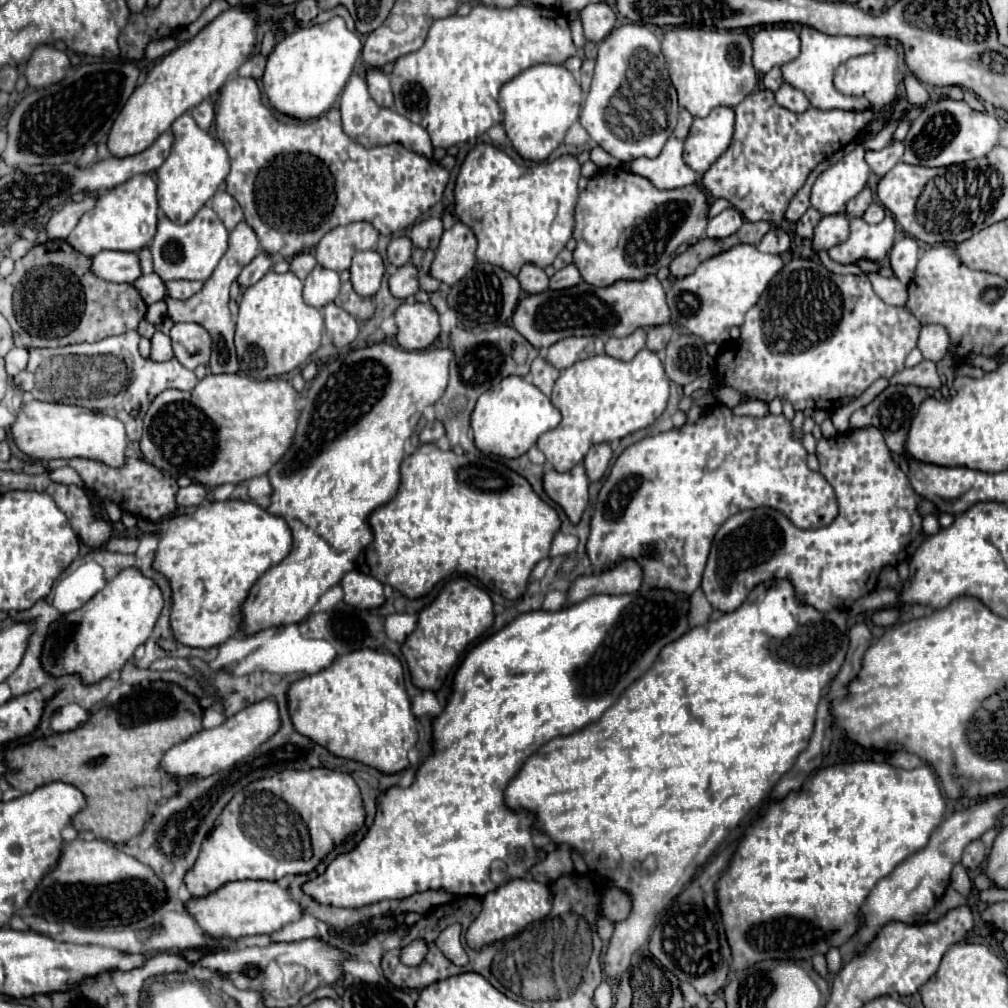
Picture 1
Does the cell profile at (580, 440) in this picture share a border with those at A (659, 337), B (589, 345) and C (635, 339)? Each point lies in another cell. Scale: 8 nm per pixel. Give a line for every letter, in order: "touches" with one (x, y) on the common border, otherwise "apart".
A: touches (651, 350)
B: touches (582, 359)
C: touches (622, 359)

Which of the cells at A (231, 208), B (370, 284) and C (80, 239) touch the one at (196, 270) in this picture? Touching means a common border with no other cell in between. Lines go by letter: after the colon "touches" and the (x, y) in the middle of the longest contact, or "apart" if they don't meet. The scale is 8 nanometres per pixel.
A: touches (219, 217)
B: apart
C: touches (155, 230)

